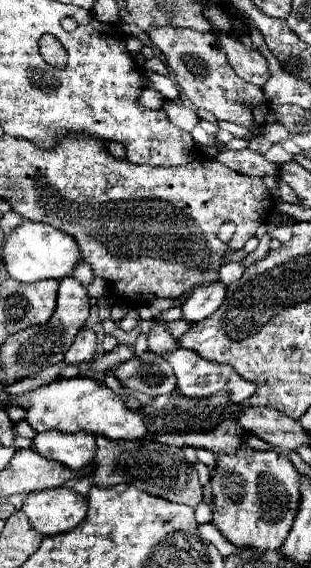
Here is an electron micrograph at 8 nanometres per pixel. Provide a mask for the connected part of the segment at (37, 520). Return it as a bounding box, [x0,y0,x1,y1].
[22,488,88,536]

